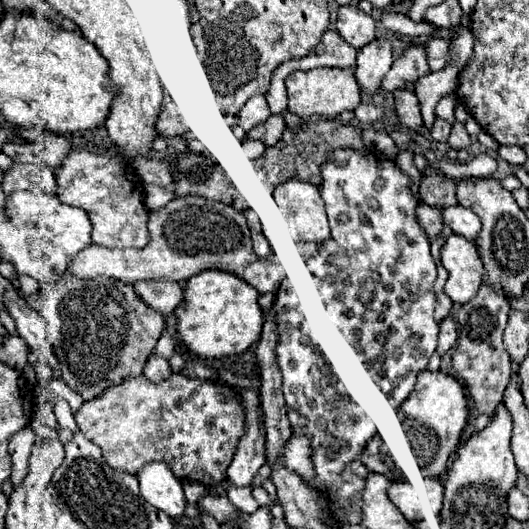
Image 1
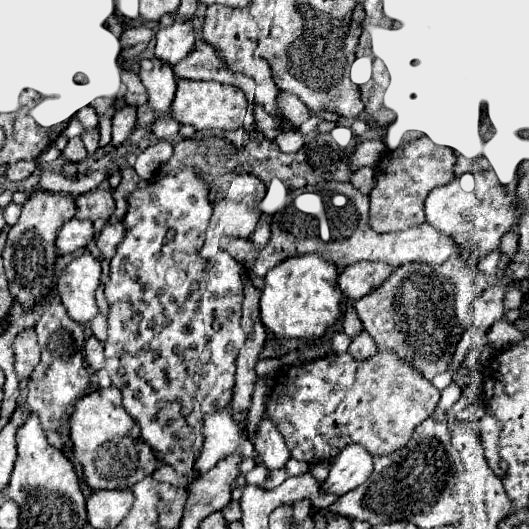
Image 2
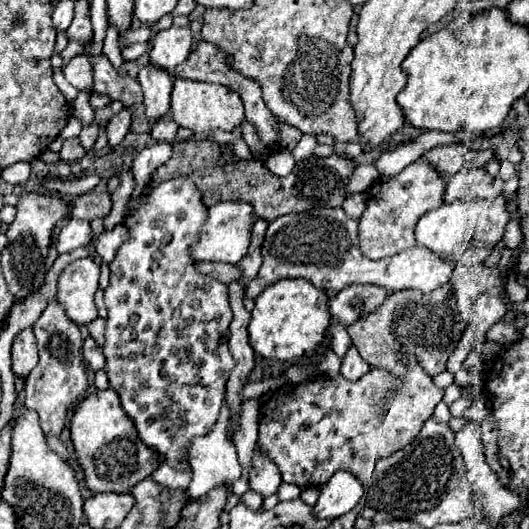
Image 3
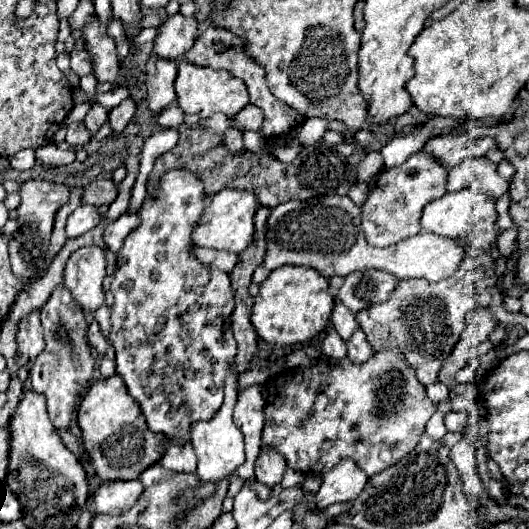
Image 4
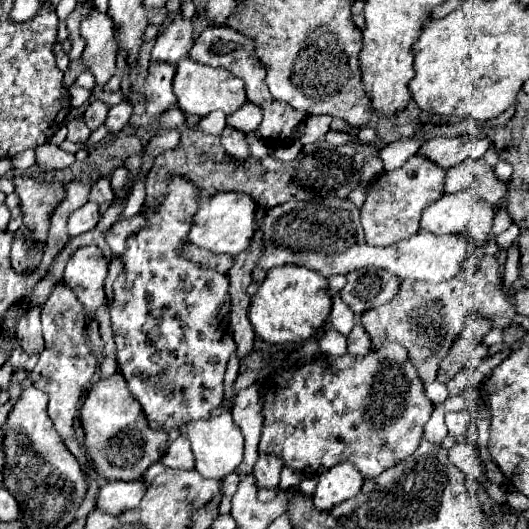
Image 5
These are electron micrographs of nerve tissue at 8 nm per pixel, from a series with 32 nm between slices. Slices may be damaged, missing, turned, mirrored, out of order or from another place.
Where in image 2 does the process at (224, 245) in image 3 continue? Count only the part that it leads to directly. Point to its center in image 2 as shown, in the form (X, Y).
(239, 206)

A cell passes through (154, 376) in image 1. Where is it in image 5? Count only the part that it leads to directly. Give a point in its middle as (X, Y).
(358, 344)

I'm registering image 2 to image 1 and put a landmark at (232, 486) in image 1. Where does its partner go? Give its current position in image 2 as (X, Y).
(282, 466)

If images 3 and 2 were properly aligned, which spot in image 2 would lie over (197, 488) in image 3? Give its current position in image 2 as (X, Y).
(206, 464)

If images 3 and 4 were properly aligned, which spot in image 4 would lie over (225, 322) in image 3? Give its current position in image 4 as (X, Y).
(231, 309)

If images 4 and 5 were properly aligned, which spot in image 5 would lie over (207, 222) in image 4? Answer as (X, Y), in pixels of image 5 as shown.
(207, 222)

